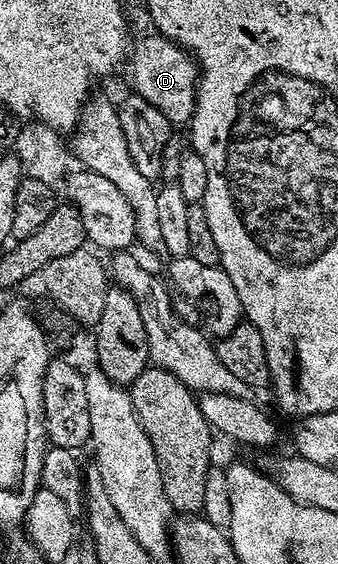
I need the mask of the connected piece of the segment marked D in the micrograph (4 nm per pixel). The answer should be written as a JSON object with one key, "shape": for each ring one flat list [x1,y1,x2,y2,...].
{"shape":[[151,32,145,38,140,38,131,43,130,53,126,59,126,70,128,66,128,82,135,93,144,97,147,102,154,104,158,112,168,117,173,127,180,128,183,124,191,123,192,114,196,111,196,87,198,85,198,63,189,51,176,42,165,38,159,32]]}

